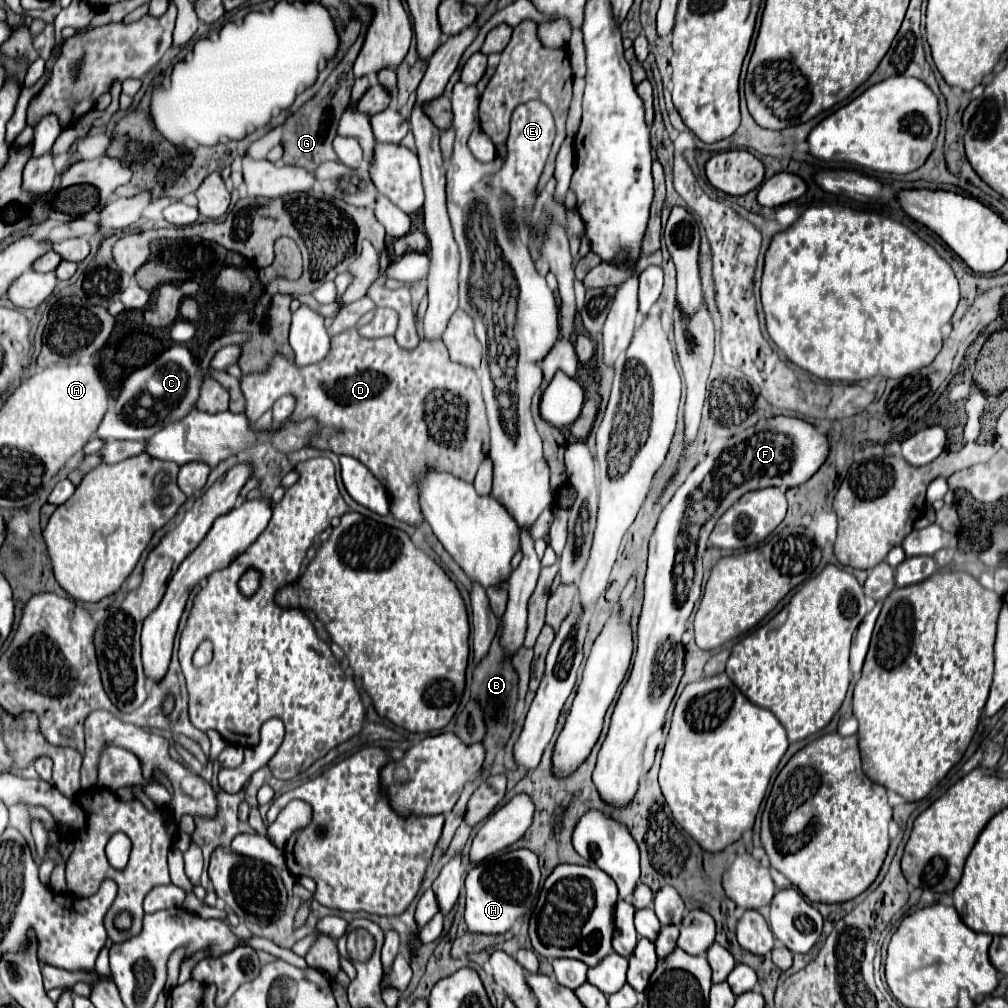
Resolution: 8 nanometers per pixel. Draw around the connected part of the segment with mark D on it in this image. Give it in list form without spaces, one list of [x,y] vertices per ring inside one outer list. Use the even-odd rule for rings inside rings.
[[[347,329],[331,337],[331,347],[323,361],[299,367],[285,355],[275,353],[265,371],[245,373],[239,383],[245,397],[245,417],[249,423],[255,423],[265,411],[269,411],[279,397],[293,395],[295,411],[289,415],[289,421],[297,423],[311,417],[321,427],[317,437],[311,439],[311,447],[359,459],[387,489],[391,513],[407,525],[419,527],[423,523],[423,513],[419,507],[419,477],[425,471],[447,471],[459,479],[475,479],[481,461],[489,453],[489,427],[479,377],[471,367],[453,363],[441,339],[421,339],[415,349],[407,351],[401,349],[393,337],[361,339],[357,329]],[[459,395],[467,395],[467,403],[463,403]],[[449,441],[461,443],[451,445]]]

